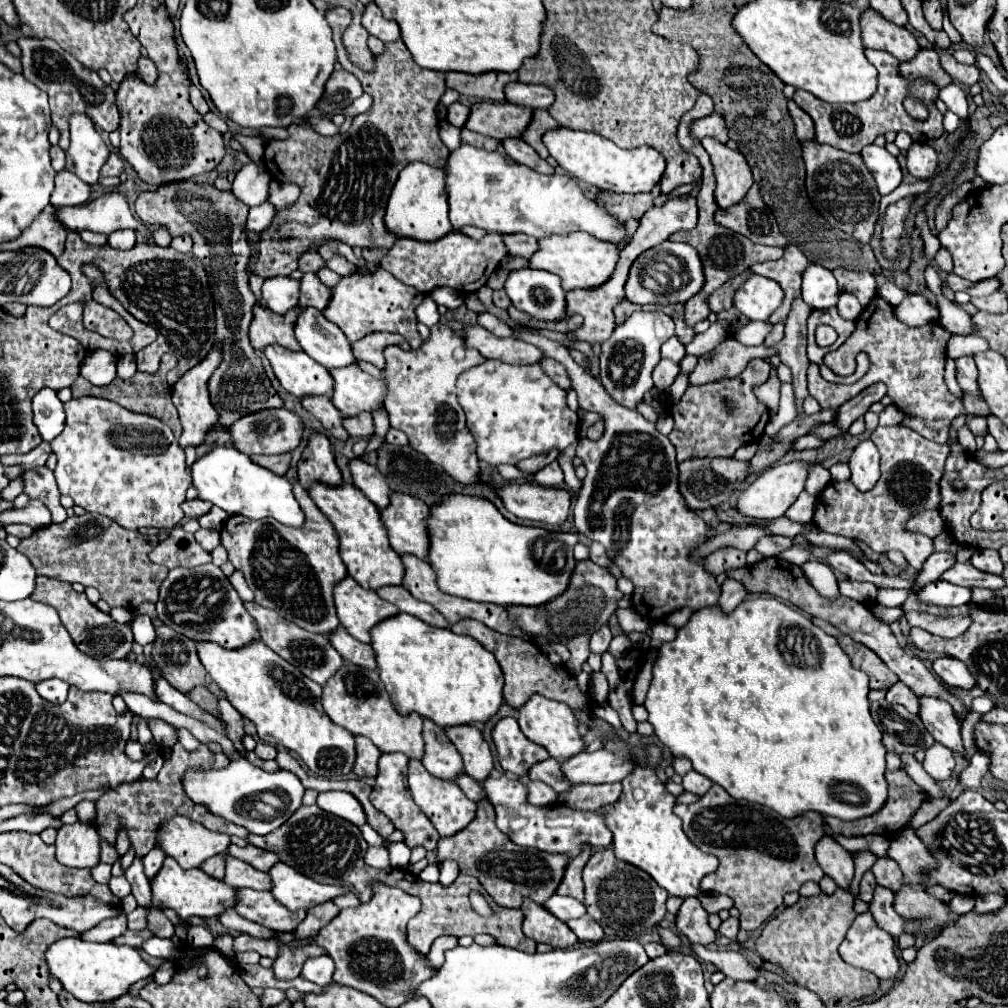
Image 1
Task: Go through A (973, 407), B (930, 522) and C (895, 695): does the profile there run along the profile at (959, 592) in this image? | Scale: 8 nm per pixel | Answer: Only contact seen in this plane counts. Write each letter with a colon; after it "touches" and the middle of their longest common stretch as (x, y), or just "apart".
A: apart
B: apart
C: apart

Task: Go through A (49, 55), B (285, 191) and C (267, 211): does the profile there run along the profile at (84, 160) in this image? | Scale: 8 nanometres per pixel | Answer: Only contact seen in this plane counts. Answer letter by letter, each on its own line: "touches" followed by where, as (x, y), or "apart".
A: touches (88, 117)
B: apart
C: apart

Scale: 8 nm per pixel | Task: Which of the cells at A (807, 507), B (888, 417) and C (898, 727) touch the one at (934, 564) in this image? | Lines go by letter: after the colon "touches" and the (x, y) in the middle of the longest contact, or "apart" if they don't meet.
A: apart
B: apart
C: apart

